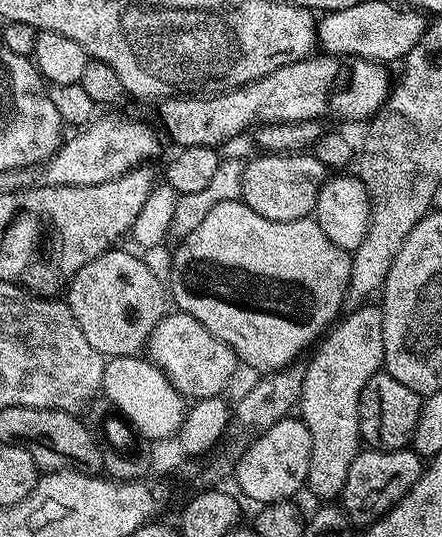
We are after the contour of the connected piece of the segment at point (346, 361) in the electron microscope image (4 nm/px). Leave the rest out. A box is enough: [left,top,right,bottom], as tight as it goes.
[296,305,384,501]

